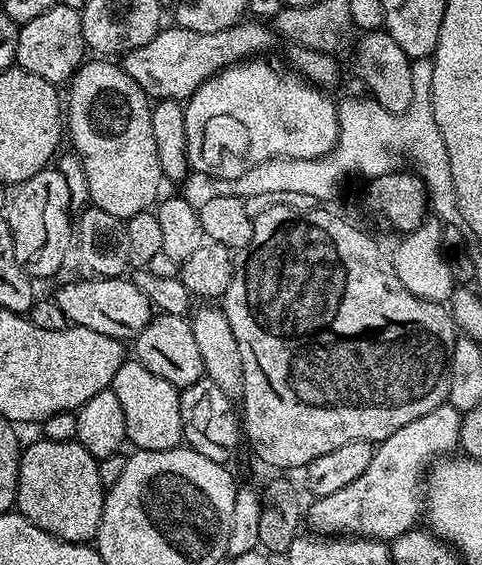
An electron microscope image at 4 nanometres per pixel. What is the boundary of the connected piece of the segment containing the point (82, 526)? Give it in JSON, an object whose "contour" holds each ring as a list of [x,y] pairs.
{"contour":[[[38,437],[35,443],[25,444],[18,470],[16,511],[32,525],[69,543],[89,544],[98,534],[105,500],[98,460],[82,443]]]}

